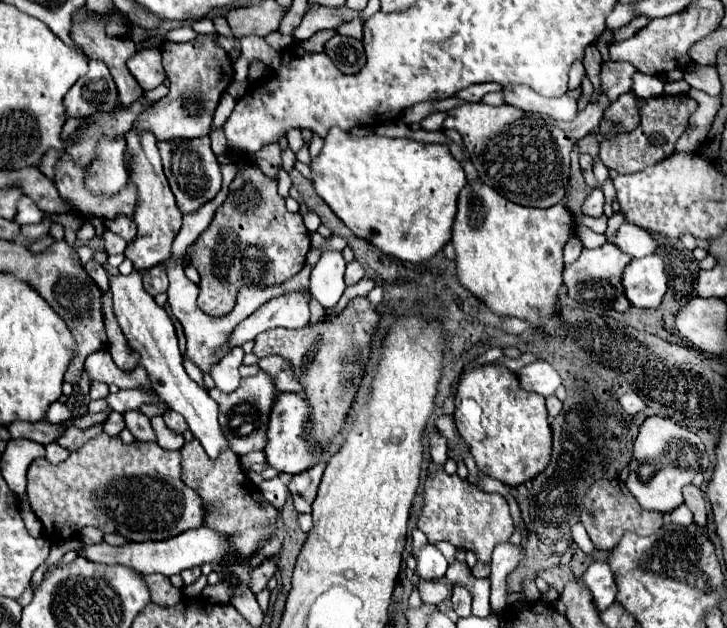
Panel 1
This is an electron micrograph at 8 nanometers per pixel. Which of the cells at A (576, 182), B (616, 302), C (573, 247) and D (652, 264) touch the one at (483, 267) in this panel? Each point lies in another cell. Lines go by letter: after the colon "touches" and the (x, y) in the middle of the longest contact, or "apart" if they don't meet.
A: touches (569, 210)
B: touches (562, 276)
C: touches (563, 248)
D: apart

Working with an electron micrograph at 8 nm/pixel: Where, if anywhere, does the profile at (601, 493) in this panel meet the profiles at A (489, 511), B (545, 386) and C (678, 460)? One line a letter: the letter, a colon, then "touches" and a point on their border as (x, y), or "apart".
A: apart
B: apart
C: touches (637, 500)

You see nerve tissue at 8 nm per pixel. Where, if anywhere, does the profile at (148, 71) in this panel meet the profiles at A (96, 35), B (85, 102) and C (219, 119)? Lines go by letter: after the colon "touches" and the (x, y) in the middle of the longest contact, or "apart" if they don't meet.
A: touches (131, 73)
B: apart
C: apart

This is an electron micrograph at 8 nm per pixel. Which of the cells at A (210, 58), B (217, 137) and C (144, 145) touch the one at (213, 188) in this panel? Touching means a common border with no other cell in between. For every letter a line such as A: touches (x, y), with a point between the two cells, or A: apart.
A: touches (182, 138)
B: touches (211, 146)
C: touches (167, 179)

